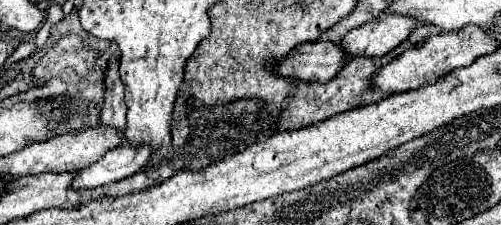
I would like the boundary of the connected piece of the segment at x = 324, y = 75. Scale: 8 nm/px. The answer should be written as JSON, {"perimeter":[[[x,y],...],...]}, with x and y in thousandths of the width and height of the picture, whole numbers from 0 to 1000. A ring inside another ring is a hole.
{"perimeter":[[[629,178],[585,213],[585,231],[553,284],[553,320],[561,320],[561,338],[577,338],[581,356],[645,373],[665,356],[693,267],[697,258],[677,196]]]}

